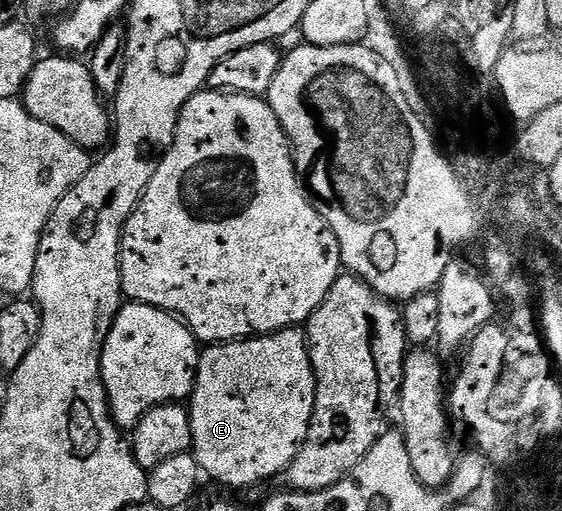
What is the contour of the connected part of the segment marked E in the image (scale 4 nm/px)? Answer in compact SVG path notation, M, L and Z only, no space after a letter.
M299 328L209 345L200 354L190 398L191 452L207 476L209 473L218 484L229 485L232 489L268 481L279 473L281 476L304 445L315 402L316 376L308 354L308 339Z

